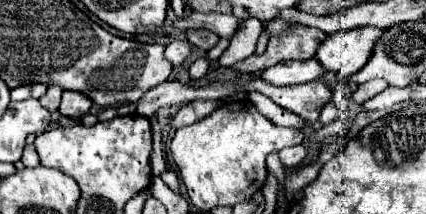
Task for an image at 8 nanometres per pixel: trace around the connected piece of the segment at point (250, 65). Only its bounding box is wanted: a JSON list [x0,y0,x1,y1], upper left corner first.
[232,24,326,74]

